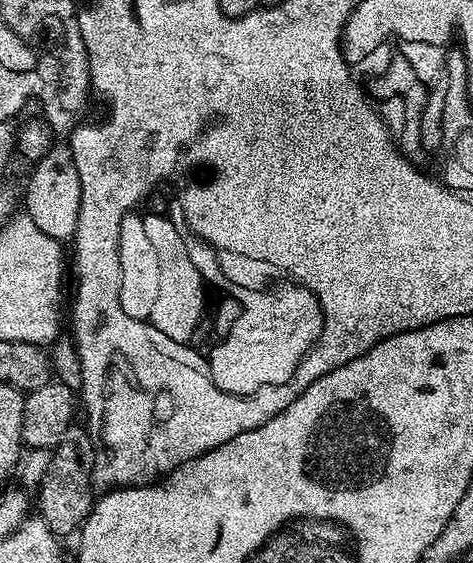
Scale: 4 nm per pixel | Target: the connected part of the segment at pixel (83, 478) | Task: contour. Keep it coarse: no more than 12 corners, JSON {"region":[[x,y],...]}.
{"region":[[73,424],[52,449],[39,515],[57,538],[94,508],[95,444]]}

